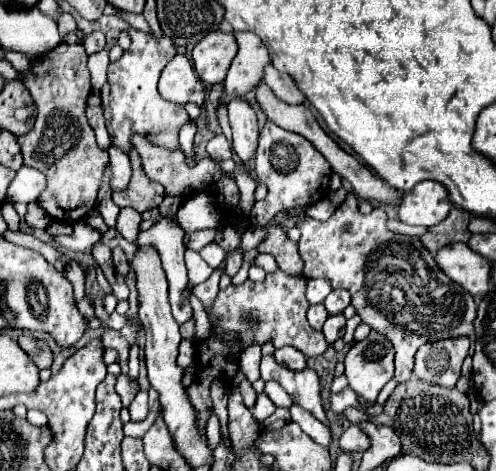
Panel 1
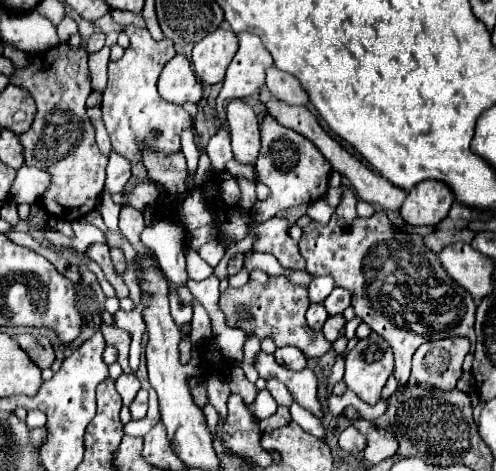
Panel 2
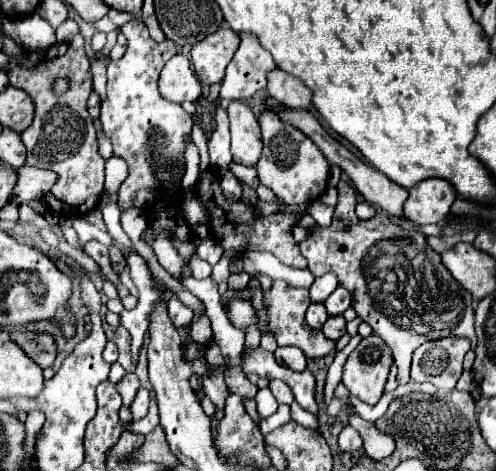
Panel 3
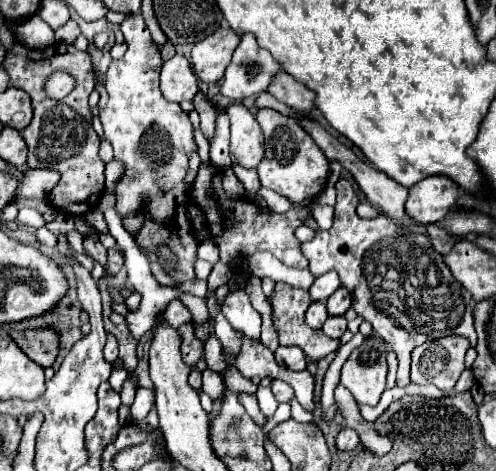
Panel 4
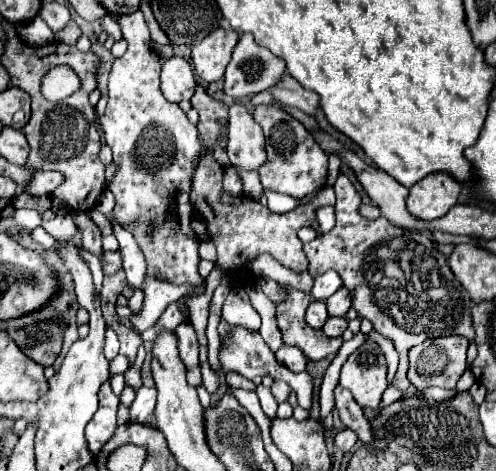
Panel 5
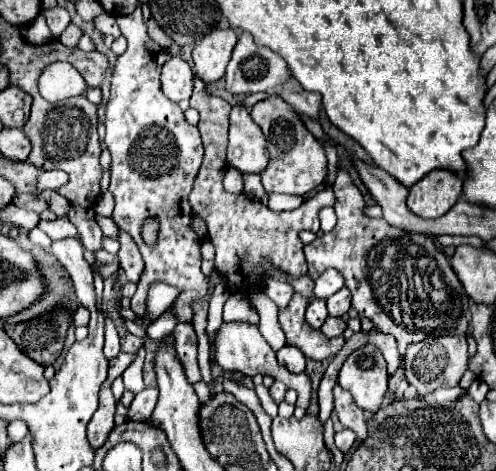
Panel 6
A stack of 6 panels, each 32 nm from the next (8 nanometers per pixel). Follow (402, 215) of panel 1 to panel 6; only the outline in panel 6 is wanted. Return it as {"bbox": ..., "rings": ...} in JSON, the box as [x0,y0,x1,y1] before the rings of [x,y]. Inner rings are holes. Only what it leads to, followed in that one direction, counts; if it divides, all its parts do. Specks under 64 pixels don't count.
{"bbox":[408,170,460,218],"rings":[[[434,170],[410,188],[408,208],[420,218],[440,218],[456,204],[460,192],[460,176],[448,170]]]}

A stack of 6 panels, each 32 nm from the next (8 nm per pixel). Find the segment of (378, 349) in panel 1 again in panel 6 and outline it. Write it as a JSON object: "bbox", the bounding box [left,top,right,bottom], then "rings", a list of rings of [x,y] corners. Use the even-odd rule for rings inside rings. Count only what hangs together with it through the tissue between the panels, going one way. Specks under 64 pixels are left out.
{"bbox":[338,344,388,412],"rings":[[[366,344],[352,352],[342,364],[338,384],[352,392],[354,402],[366,412],[378,412],[388,388],[388,372],[382,352]]]}

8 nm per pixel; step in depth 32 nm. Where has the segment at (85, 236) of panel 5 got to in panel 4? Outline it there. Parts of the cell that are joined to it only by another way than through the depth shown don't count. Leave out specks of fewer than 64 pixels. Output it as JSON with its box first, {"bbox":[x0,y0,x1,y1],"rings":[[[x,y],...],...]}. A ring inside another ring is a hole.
{"bbox":[83,232,107,268],"rings":[[[95,232],[88,235],[88,238],[83,241],[83,247],[89,256],[100,262],[105,268],[107,263],[107,249],[99,242]]]}

